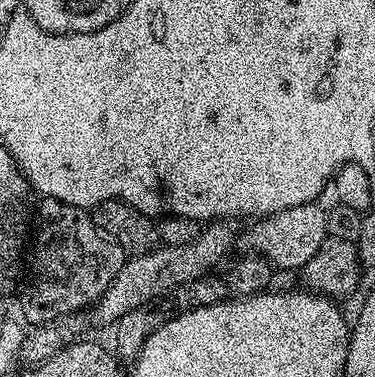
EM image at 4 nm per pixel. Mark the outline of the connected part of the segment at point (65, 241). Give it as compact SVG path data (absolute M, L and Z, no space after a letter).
M45 197L39 203L36 234L32 237L32 282L28 285L29 293L24 297L23 320L32 327L67 318L72 315L68 313L76 313L87 305L88 308L95 306L96 300L104 294L106 287L110 287L114 275L118 275L126 260L124 250L97 231L85 210L56 201L53 197Z

